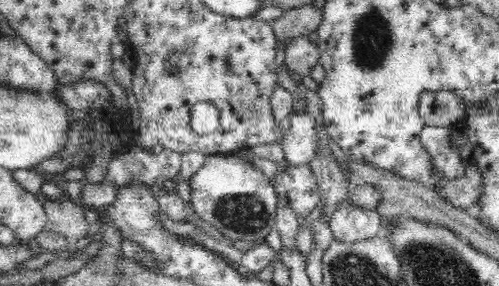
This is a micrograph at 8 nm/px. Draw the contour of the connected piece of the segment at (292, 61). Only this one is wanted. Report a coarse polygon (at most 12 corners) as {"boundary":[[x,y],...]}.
{"boundary":[[308,36],[285,44],[285,65],[308,76],[319,61],[317,43]]}

